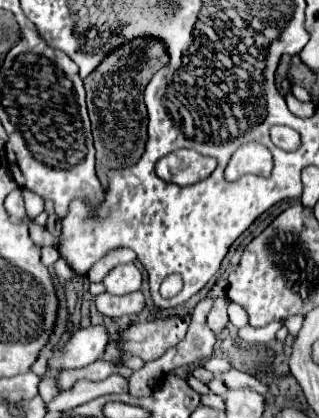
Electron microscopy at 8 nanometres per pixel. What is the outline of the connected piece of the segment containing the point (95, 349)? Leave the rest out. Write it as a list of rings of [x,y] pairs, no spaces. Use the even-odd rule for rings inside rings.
[[[86,327],[78,329],[64,347],[56,349],[48,361],[48,367],[54,371],[80,369],[100,359],[108,343],[108,333],[104,327]]]

